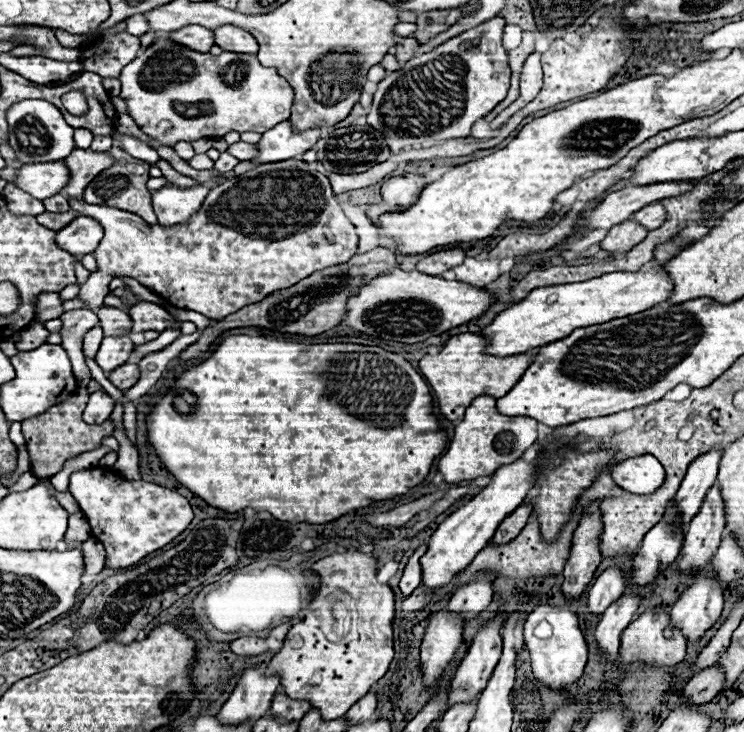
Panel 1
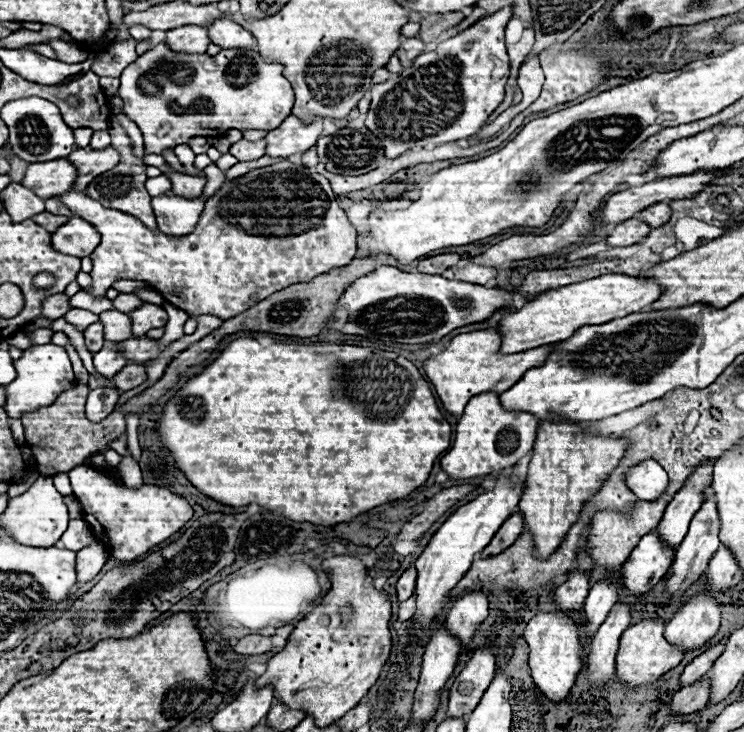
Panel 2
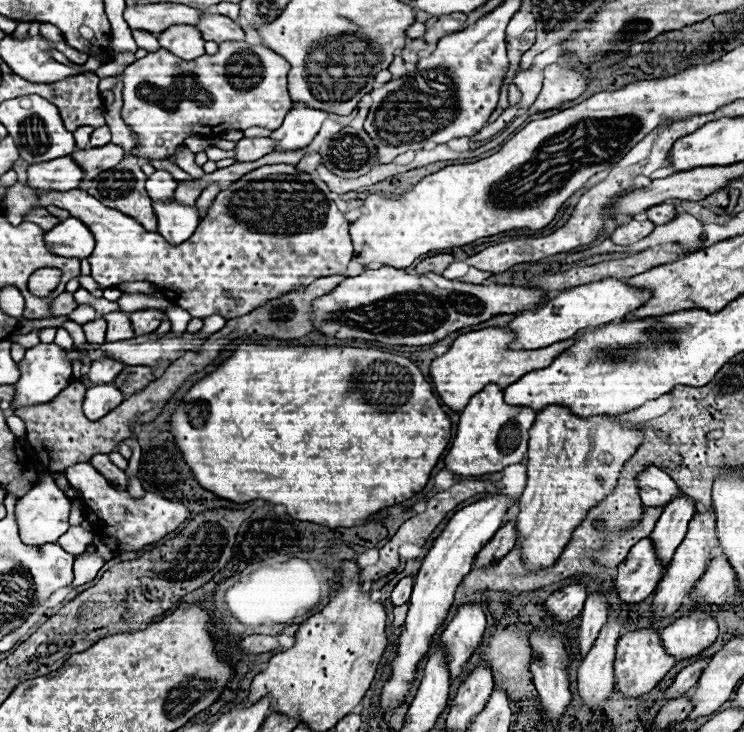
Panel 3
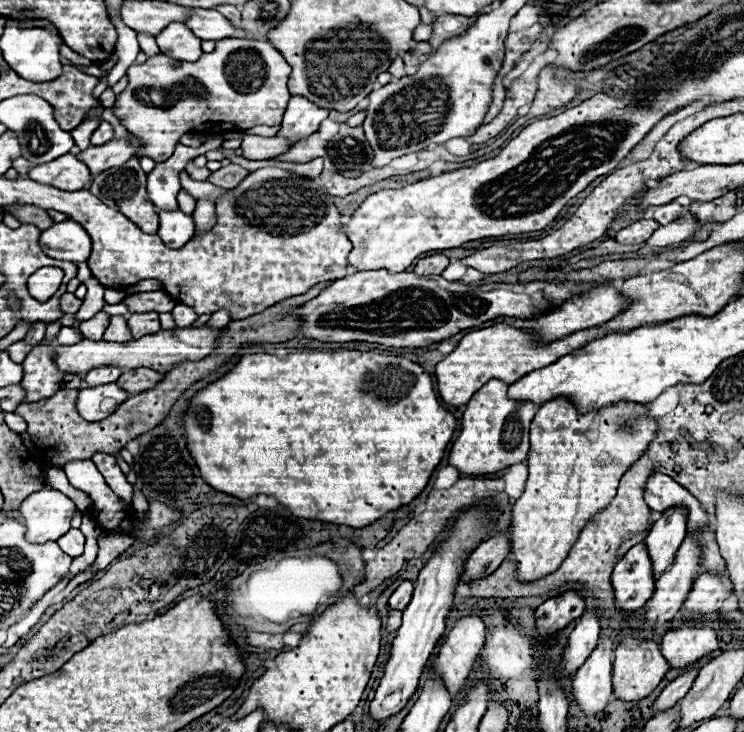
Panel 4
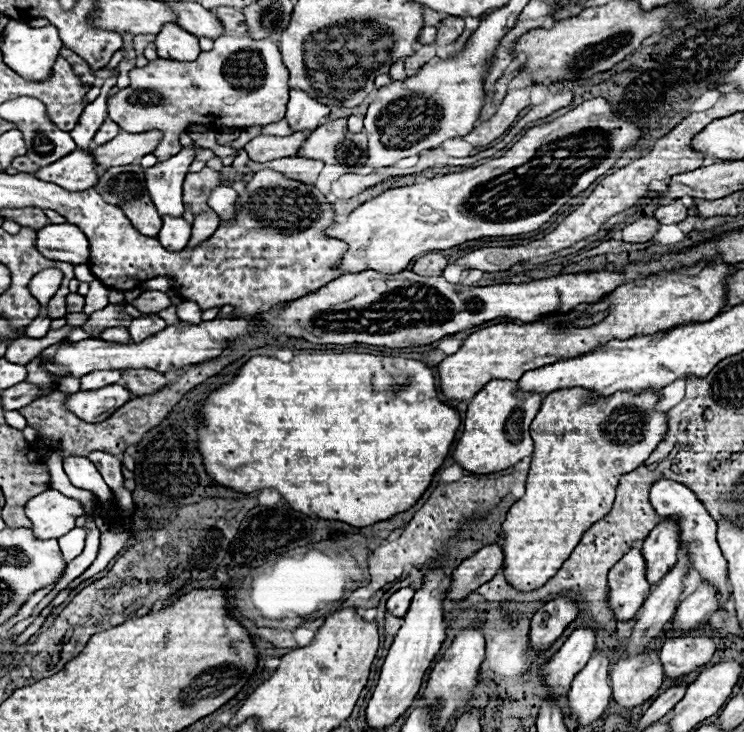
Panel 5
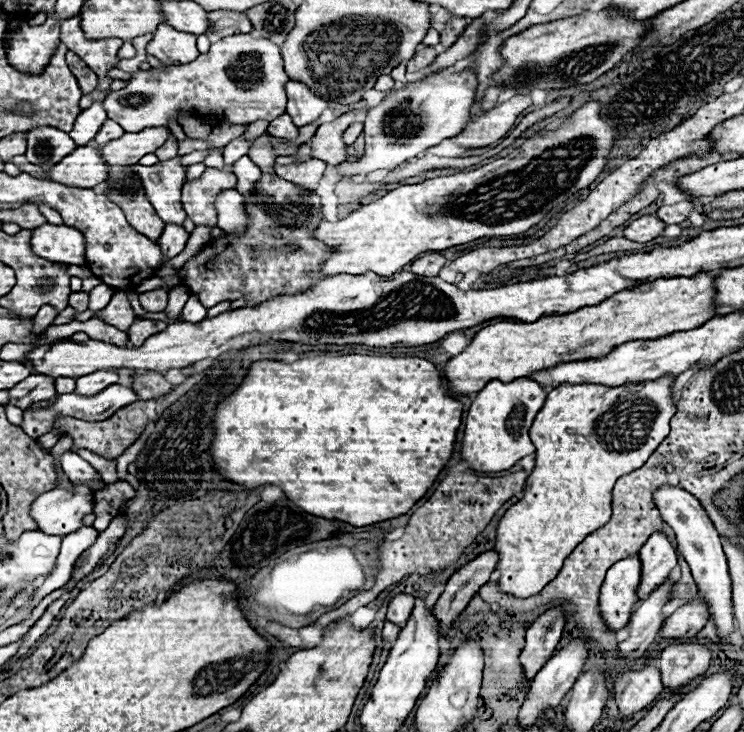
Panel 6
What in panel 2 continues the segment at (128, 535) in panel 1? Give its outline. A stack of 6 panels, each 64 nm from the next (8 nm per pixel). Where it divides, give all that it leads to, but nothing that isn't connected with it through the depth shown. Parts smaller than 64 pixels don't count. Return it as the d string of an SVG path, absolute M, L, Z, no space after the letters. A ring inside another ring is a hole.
M84 464L72 468L68 476L74 496L82 504L84 520L90 524L94 536L106 544L110 558L118 562L132 562L154 546L166 542L194 516L194 510L186 498L172 494L168 488L162 486L142 484L134 490L122 484L118 478L100 470L92 470L92 466Z

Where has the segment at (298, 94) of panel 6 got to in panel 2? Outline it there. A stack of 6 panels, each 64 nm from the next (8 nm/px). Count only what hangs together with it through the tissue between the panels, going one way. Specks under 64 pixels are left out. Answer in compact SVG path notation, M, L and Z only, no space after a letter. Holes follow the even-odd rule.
M288 116L280 128L266 134L266 156L270 158L290 158L302 154L316 144L322 134L322 118L312 124L302 124L296 116Z

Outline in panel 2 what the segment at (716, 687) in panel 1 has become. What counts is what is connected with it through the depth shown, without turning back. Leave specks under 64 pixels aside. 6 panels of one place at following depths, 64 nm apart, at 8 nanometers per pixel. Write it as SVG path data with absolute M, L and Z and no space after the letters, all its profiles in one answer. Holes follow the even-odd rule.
M702 676L700 680L692 682L690 686L684 686L682 690L678 690L672 700L670 700L670 712L672 714L690 714L690 712L698 712L706 706L706 702L710 700L710 680L706 676Z

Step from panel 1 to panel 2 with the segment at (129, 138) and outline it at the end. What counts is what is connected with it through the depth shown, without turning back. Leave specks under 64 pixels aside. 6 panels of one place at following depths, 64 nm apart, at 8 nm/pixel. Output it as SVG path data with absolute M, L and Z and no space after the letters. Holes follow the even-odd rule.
M144 154L144 156L142 156L142 160L144 160L144 164L146 164L146 166L154 166L162 173L170 170L173 171L173 169L168 166L166 160L164 160L162 156L158 156L158 154Z

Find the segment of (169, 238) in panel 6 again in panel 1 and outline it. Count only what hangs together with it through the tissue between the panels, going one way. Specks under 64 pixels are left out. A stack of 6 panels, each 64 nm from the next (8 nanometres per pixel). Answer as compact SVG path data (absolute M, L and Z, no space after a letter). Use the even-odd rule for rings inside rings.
M168 184L152 194L152 204L154 212L158 216L158 224L172 226L172 224L182 224L200 208L204 202L204 196L208 196L210 188L204 184L190 186L190 188L178 188L174 184Z

